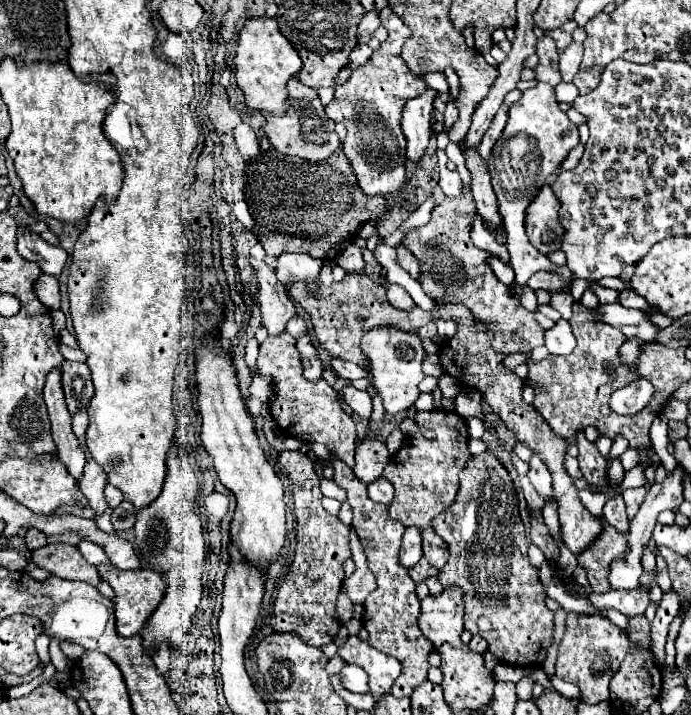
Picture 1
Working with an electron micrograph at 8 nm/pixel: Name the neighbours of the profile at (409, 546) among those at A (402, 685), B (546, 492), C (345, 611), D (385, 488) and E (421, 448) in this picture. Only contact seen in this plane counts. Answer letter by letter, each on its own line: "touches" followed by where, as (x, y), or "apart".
A: touches (398, 552)
B: apart
C: apart
D: apart
E: touches (421, 537)

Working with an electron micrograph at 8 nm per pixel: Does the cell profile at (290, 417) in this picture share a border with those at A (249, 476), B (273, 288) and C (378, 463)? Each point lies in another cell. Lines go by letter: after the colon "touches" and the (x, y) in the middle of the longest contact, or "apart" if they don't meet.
A: apart
B: touches (276, 335)
C: touches (354, 454)

